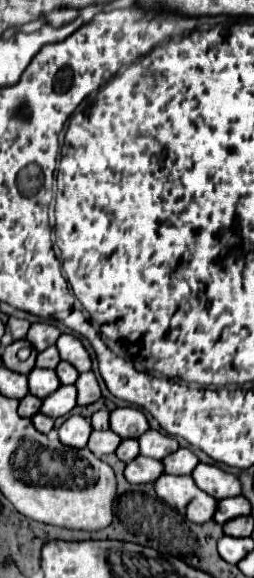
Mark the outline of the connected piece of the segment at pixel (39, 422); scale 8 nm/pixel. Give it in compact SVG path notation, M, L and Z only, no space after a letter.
M38 414L38 416L32 416L32 422L36 426L38 432L42 434L48 434L52 428L54 428L54 420L50 416L44 416L44 414Z

